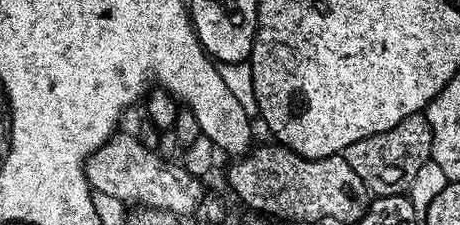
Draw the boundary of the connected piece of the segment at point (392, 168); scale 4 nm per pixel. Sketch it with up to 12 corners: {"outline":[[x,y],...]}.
{"outline":[[409,116],[345,150],[374,196],[401,196],[431,163],[432,126]]}

